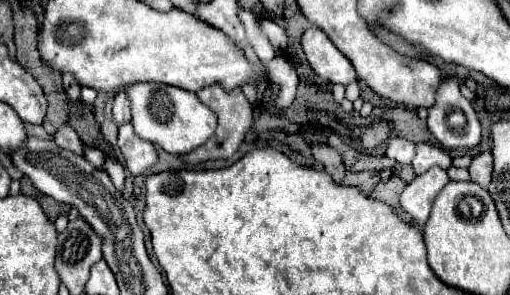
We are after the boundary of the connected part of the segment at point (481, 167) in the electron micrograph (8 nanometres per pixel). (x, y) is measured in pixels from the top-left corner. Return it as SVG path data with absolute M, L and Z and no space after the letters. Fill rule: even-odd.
M478 153L474 159L472 159L472 165L468 167L470 169L470 175L472 175L472 181L482 185L482 187L488 187L490 185L490 179L492 179L492 153Z

